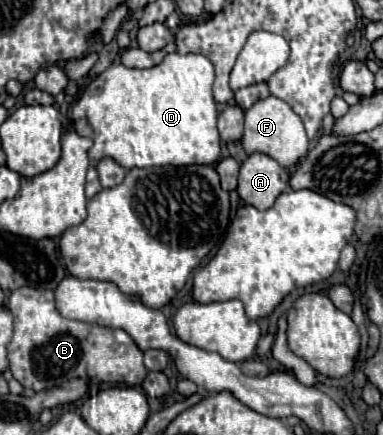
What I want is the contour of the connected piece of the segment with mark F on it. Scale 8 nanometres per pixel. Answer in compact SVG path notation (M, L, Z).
M266 97L262 101L256 101L246 111L242 147L246 153L266 153L268 157L274 157L282 167L292 167L302 157L306 157L306 153L310 149L310 141L306 137L302 119L282 99Z

